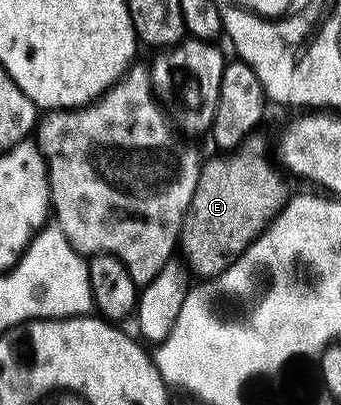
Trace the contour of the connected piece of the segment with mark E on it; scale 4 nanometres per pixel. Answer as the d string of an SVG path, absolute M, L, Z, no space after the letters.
M255 139L243 140L229 155L215 154L219 156L209 159L206 157L200 165L197 188L187 207L181 233L181 252L187 255L185 260L192 273L195 271L199 276L213 275L214 277L216 274L226 272L235 263L237 257L242 255L242 252L263 232L265 225L276 215L277 210L282 208L289 199L287 184L283 181L284 173L274 172L270 168L271 160L267 157L266 142Z

